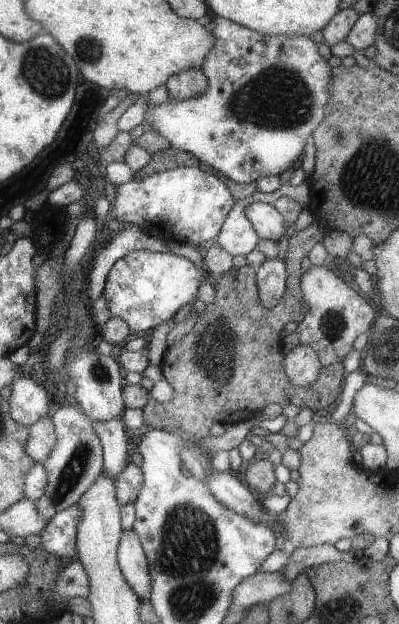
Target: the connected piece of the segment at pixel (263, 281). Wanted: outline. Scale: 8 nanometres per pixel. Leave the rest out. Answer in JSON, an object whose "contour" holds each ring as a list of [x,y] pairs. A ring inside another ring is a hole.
{"contour":[[[267,259],[257,268],[258,298],[263,307],[269,309],[282,301],[286,290],[286,277],[285,262],[279,259]]]}

